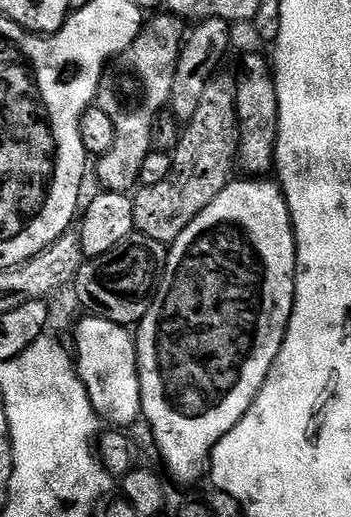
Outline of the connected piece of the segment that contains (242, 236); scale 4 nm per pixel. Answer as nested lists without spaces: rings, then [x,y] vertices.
[[[242,179],[231,180],[229,185],[180,231],[177,241],[168,249],[168,271],[162,274],[162,281],[158,285],[158,293],[154,297],[148,315],[140,322],[136,329],[136,344],[138,347],[138,378],[140,379],[140,395],[142,396],[142,417],[150,424],[150,433],[158,444],[158,453],[166,464],[166,469],[182,485],[194,485],[201,477],[205,478],[210,464],[210,454],[220,441],[229,435],[244,419],[244,415],[252,407],[258,393],[264,387],[264,379],[268,379],[268,371],[276,363],[282,350],[282,344],[288,331],[290,316],[294,310],[294,292],[296,291],[296,239],[294,225],[290,222],[290,212],[286,206],[286,197],[281,188],[270,179]]]

